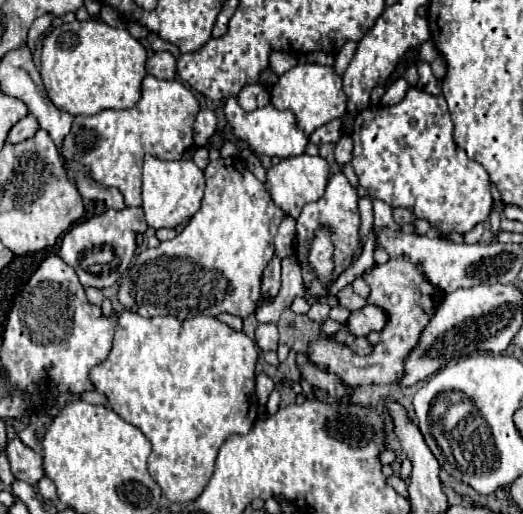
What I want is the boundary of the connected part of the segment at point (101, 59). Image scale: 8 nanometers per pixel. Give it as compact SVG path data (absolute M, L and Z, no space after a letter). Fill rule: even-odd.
M100 19L72 21L44 37L40 75L58 109L72 115L94 115L102 109L130 109L140 101L146 59L146 49L128 29L114 29Z

